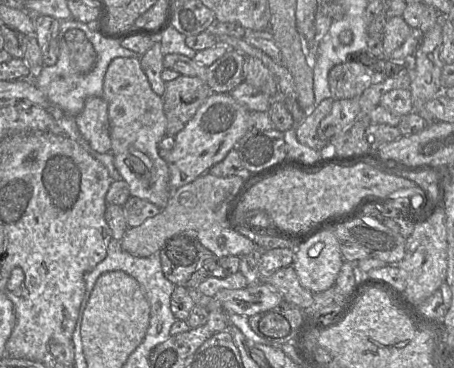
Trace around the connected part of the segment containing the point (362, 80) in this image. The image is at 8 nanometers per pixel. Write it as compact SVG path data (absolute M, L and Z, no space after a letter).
M353 59L333 67L328 76L332 99L358 98L372 84L372 72Z

